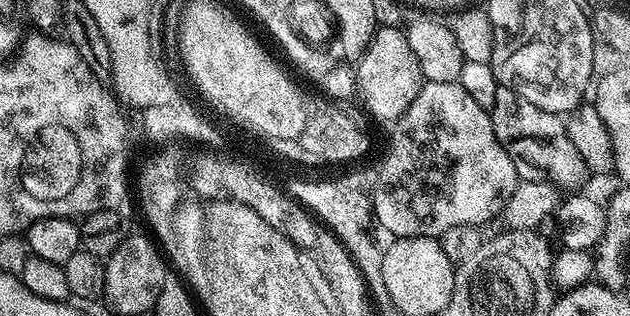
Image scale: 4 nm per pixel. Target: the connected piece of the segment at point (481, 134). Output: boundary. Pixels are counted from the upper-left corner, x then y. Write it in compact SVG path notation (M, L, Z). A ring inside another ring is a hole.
M425 81L415 103L392 126L393 142L388 143L391 153L388 162L383 163L379 183L374 189L372 212L378 226L390 238L431 237L440 238L443 231L451 227L476 225L485 227L492 217L502 216L511 191L515 191L518 175L511 155L503 151L495 135L490 110L479 107L471 95L457 81L435 83Z

